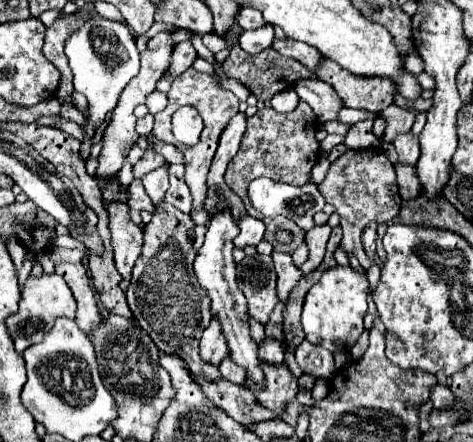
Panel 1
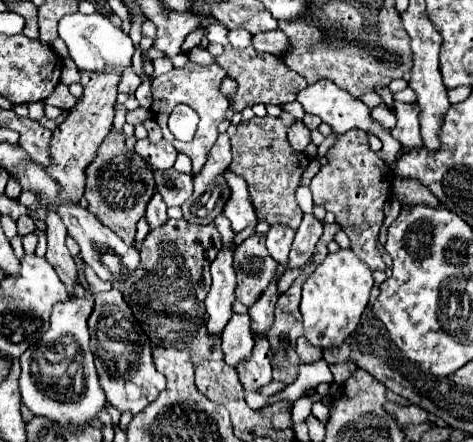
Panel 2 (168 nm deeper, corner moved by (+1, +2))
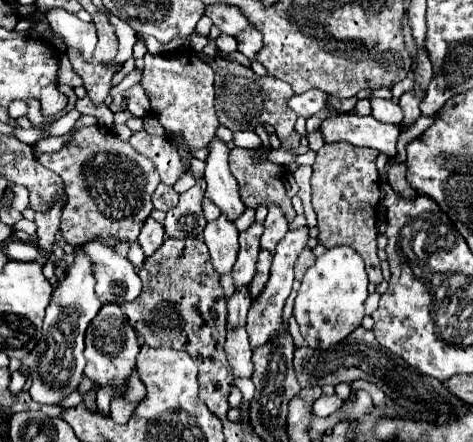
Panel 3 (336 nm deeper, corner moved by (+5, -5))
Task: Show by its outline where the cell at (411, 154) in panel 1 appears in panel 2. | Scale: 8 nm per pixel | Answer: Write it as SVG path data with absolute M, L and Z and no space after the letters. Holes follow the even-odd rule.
M395 102L395 116L397 116L397 126L391 132L391 136L395 140L401 142L403 148L413 150L413 148L421 148L421 134L419 134L419 106L417 104L401 104Z

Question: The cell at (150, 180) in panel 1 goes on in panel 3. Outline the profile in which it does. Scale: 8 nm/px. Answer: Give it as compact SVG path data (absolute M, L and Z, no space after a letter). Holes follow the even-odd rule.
M149 217L149 219L145 221L145 225L143 225L141 233L139 233L139 239L137 239L137 241L139 241L139 245L141 245L141 249L145 251L145 255L147 255L147 257L149 257L149 255L153 255L153 253L161 247L163 239L165 239L163 225Z

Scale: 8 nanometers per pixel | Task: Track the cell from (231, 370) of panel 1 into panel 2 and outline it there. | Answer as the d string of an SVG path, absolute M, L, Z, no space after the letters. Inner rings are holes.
M235 314L229 324L225 326L221 334L223 342L223 354L225 354L225 364L237 366L243 360L247 360L253 352L253 336L251 336L251 318L249 314Z

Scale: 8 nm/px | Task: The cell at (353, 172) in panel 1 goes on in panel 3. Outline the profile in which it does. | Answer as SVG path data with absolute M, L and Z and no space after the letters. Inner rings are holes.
M327 143L317 151L313 163L311 187L313 187L313 209L317 213L319 245L351 245L363 257L369 281L379 285L383 281L379 257L377 257L377 205L379 205L379 173L375 169L375 149L355 147L349 143Z

